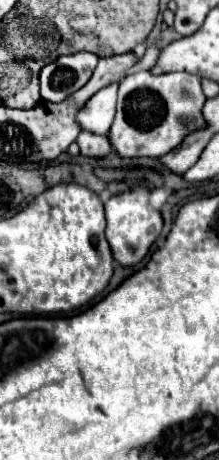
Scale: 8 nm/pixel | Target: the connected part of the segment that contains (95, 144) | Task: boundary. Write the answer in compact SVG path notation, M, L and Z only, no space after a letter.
M82 132L76 142L80 144L80 154L84 154L84 156L106 156L112 150L108 134L100 136L100 134Z

